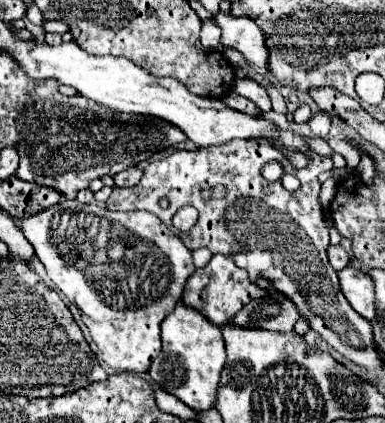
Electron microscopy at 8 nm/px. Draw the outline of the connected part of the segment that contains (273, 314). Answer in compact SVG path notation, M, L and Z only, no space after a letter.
M270 291L266 297L244 305L244 309L232 319L232 323L240 327L260 327L278 333L288 333L294 329L294 323L298 319L300 313L298 309L294 309L294 303L286 295Z

